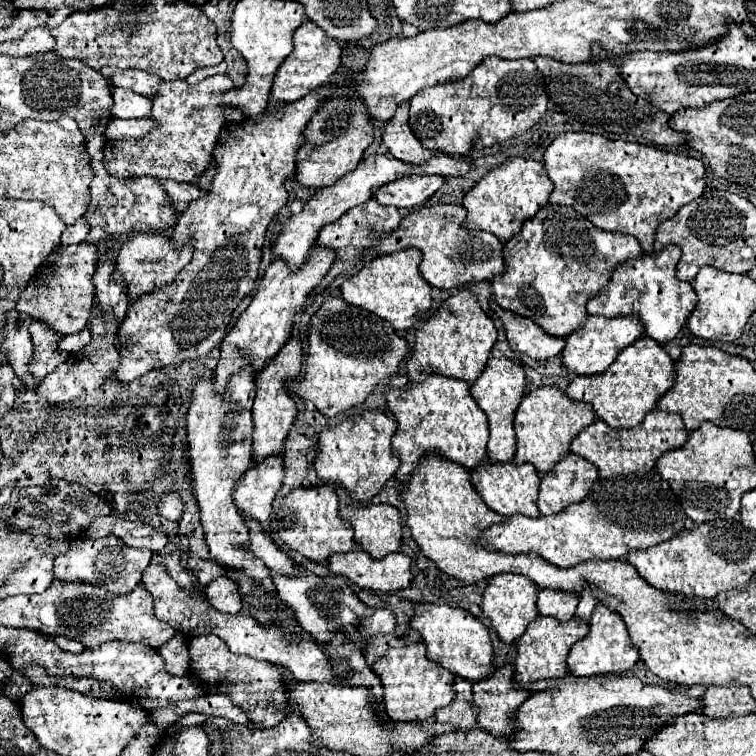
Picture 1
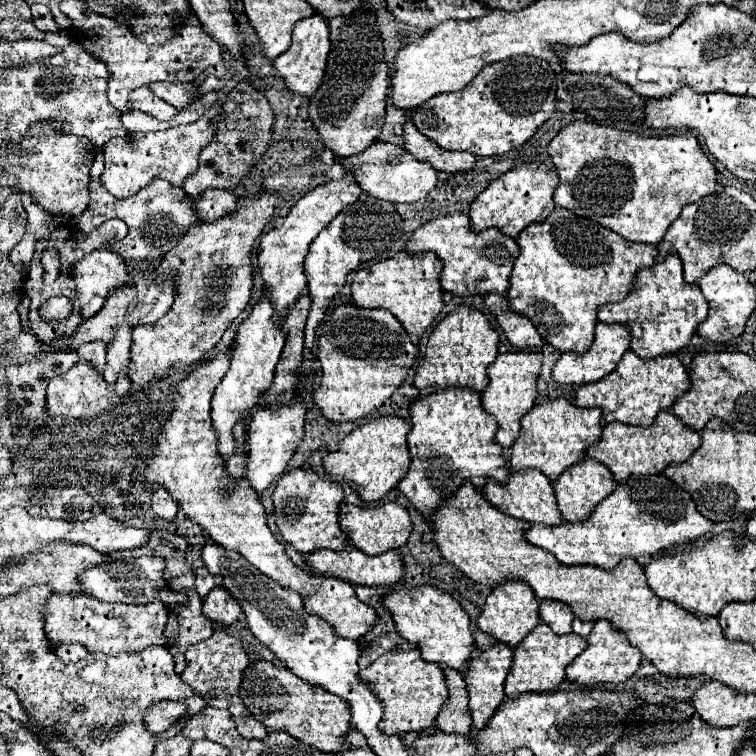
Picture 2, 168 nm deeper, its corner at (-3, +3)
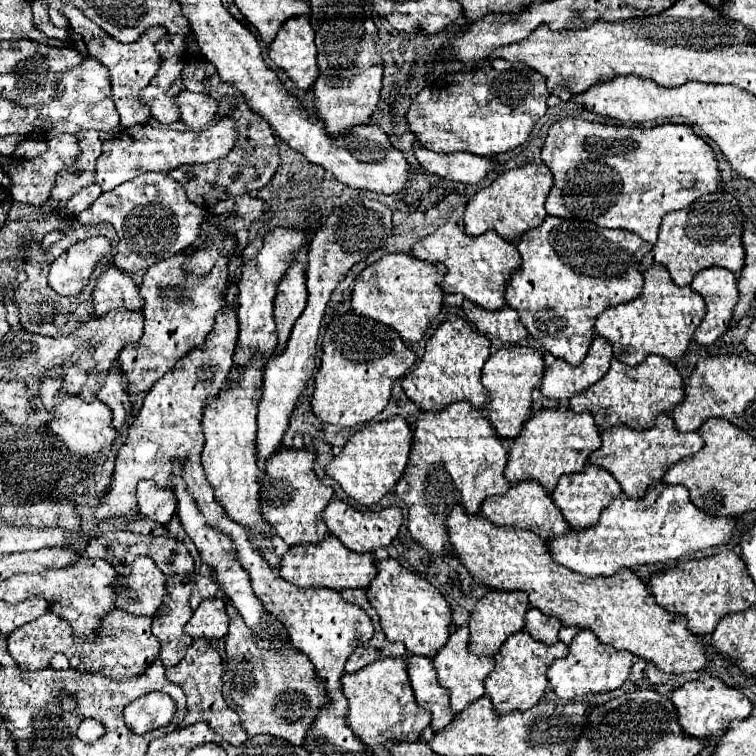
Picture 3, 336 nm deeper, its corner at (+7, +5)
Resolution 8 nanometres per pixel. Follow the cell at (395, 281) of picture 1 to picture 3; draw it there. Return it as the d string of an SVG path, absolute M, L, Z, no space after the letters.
M397 252L385 254L381 260L367 266L355 278L351 294L353 312L391 326L401 334L405 342L415 344L427 334L433 318L439 314L443 306L443 290L441 290L443 274L445 268L439 262L425 262L411 254L397 254Z

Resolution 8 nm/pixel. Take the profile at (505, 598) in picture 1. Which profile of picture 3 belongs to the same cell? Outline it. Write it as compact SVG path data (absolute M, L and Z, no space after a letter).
M489 590L477 604L475 610L471 612L469 618L469 632L471 632L471 652L483 654L483 656L495 656L503 642L513 634L521 632L525 626L525 612L529 608L527 594L517 590L517 592L501 592L501 590Z

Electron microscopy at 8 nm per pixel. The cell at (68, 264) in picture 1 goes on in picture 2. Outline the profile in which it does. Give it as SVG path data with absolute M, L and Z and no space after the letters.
M95 250L87 254L75 264L71 278L77 284L83 318L95 316L103 308L107 294L133 284L133 276L127 272L125 260L111 250Z

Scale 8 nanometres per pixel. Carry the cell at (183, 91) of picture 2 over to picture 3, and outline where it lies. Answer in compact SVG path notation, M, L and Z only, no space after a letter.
M181 90L173 98L173 102L179 108L181 122L185 122L189 128L203 128L217 114L217 102L203 92L195 94L189 90Z

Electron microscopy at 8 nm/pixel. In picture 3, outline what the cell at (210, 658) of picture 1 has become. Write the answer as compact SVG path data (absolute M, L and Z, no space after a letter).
M205 638L193 640L193 644L187 648L187 654L183 656L183 660L179 664L167 668L165 676L167 676L169 682L181 686L185 696L187 696L187 716L181 722L181 726L205 720L213 726L213 730L225 742L229 742L233 746L239 746L249 738L243 724L239 722L237 712L233 712L223 700L223 694L221 694L223 692L223 680L221 680L221 676L223 676L223 658L219 656L219 652L215 650L215 646L209 640L205 640Z

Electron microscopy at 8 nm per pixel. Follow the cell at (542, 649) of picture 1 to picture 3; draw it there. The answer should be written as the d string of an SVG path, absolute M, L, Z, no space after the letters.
M525 630L511 634L511 638L495 654L495 670L487 676L487 682L485 682L487 696L493 700L495 710L507 714L511 710L529 710L531 706L535 706L549 686L547 668L557 658L563 658L567 654L567 650L569 650L569 646L563 642L543 644Z

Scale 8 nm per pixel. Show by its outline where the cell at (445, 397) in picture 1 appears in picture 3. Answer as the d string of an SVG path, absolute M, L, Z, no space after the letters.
M451 402L437 412L421 412L413 428L413 444L407 468L395 486L395 494L409 506L411 536L433 554L451 554L447 530L443 526L455 504L463 504L469 514L481 510L485 496L501 496L509 490L503 476L507 450L495 436L491 424L469 402Z

